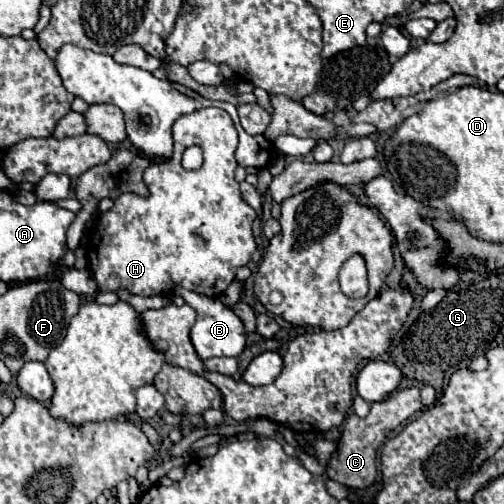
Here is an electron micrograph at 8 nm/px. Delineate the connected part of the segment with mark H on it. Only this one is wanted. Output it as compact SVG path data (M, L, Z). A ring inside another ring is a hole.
M200 108L192 114L180 116L172 128L172 134L174 156L170 160L150 164L144 172L148 196L138 196L132 192L120 194L114 200L114 206L100 214L100 222L88 252L90 270L100 292L118 292L124 288L136 296L158 296L172 292L174 286L182 286L184 290L200 292L202 296L220 298L228 284L236 278L236 270L246 264L256 250L252 234L256 212L242 198L238 182L234 180L234 170L238 166L234 158L238 134L232 118L220 108ZM188 146L202 148L204 164L200 170L182 168L182 152Z

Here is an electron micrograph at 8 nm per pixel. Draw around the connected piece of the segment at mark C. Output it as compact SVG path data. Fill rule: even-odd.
M406 388L396 390L382 402L374 402L370 408L370 414L366 418L358 418L356 414L350 414L344 420L342 436L338 440L338 450L332 454L326 474L330 480L336 480L348 488L368 488L376 480L376 450L386 440L390 432L394 432L398 426L402 426L410 416L422 410L420 404L420 388Z

